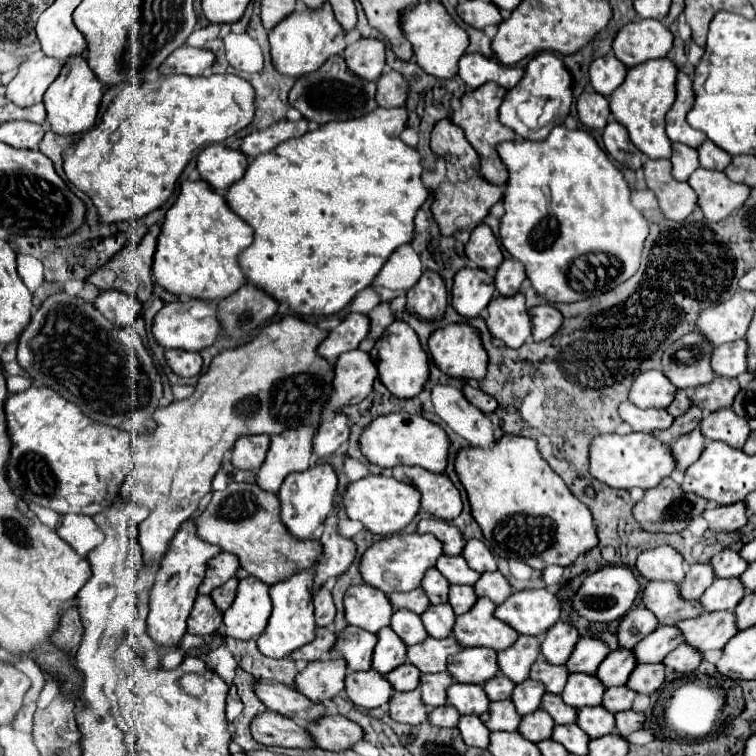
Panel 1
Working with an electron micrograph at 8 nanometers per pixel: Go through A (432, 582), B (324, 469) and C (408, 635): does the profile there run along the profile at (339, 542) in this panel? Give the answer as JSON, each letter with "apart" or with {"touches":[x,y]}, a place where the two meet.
{"A":"apart","B":{"touches":[326,516]},"C":"apart"}

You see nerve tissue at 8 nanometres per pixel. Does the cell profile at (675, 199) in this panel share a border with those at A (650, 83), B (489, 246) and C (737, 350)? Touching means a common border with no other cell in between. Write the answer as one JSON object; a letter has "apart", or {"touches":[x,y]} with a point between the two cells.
{"A":{"touches":[656,158]},"B":"apart","C":"apart"}

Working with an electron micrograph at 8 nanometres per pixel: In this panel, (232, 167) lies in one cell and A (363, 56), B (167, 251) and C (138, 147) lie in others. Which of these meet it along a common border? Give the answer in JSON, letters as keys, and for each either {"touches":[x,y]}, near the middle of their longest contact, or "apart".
{"A":"apart","B":{"touches":[211,186]},"C":{"touches":[206,145]}}

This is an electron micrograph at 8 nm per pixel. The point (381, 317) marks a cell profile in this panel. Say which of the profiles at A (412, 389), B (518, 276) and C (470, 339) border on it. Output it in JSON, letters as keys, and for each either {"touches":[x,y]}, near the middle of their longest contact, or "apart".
{"A":{"touches":[381,334]},"B":"apart","C":"apart"}

